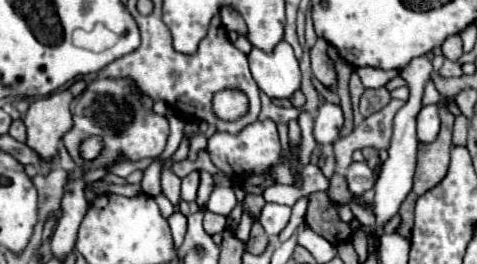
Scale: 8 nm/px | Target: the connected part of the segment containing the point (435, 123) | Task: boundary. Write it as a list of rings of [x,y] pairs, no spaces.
[[[423,106],[417,116],[417,136],[421,142],[433,142],[439,134],[439,114],[437,106]]]

